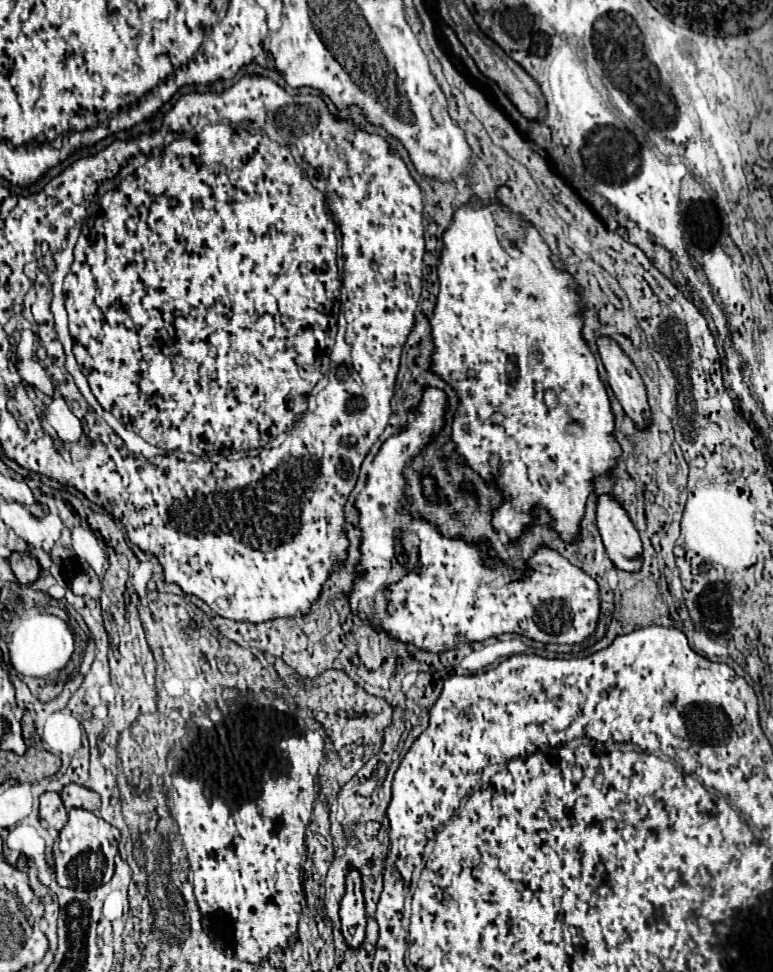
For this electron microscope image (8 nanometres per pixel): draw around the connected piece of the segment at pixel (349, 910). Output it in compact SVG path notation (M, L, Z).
M349 872L347 876L347 894L341 902L341 934L349 948L359 950L365 940L365 904L361 894L361 876L359 872Z

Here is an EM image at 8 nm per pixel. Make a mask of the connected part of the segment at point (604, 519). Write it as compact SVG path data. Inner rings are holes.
M601 496L597 502L597 528L615 568L639 572L643 554L641 538L627 512L611 496Z

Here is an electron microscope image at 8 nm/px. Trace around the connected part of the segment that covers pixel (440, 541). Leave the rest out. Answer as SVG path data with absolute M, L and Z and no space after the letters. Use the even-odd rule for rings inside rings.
M427 388L419 414L409 418L409 424L401 434L391 436L381 446L371 464L367 486L355 504L359 508L359 526L363 530L361 566L357 566L357 572L363 574L355 580L349 595L351 610L369 620L381 616L375 610L375 598L371 598L373 602L360 600L363 596L367 600L369 594L383 592L387 600L383 628L393 638L411 642L427 652L453 648L457 636L465 636L469 642L481 642L503 632L515 632L545 644L583 642L597 626L599 586L581 568L569 564L561 554L541 548L523 572L509 570L507 566L491 570L481 562L485 552L475 544L445 540L431 524L425 520L413 520L403 512L403 468L409 458L431 440L431 434L443 426L443 414L445 394L437 388ZM405 544L411 544L411 548L417 550L419 566L399 582L385 586L391 564L395 562L395 548L403 552Z

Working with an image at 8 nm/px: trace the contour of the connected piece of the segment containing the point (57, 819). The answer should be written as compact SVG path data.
M45 792L39 798L39 814L41 818L55 830L61 830L67 824L67 810L57 792Z

